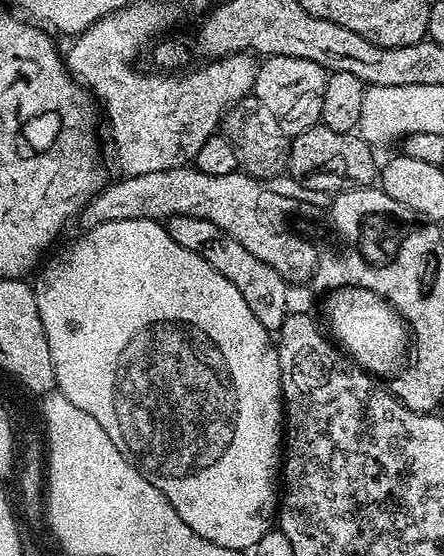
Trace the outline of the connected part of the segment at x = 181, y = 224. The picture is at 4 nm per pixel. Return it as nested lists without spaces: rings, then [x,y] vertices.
[[[171,216],[167,220],[169,236],[175,245],[183,245],[191,249],[211,269],[223,273],[239,293],[243,293],[243,301],[247,301],[247,306],[251,308],[251,313],[259,317],[259,321],[270,333],[280,332],[287,309],[287,282],[265,261],[261,261],[254,254],[249,253],[238,241],[228,236],[218,225],[213,225],[209,220],[201,220],[199,217],[191,216]]]

